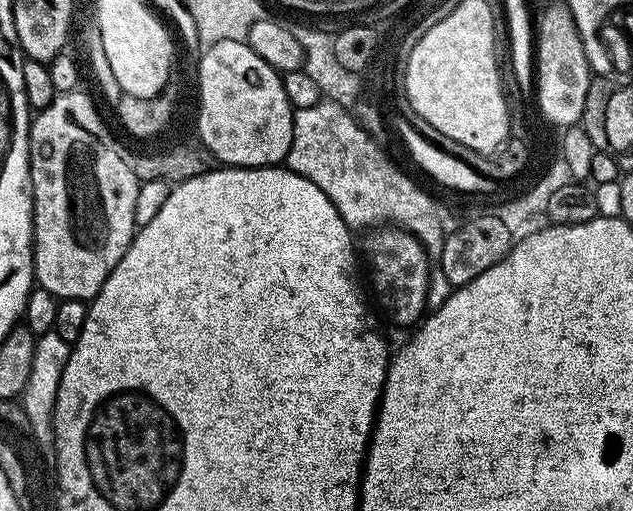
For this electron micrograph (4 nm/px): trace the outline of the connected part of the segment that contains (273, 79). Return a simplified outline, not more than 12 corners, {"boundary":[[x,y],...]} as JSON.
{"boundary":[[246,42],[201,51],[198,134],[230,168],[285,163],[294,110]]}

